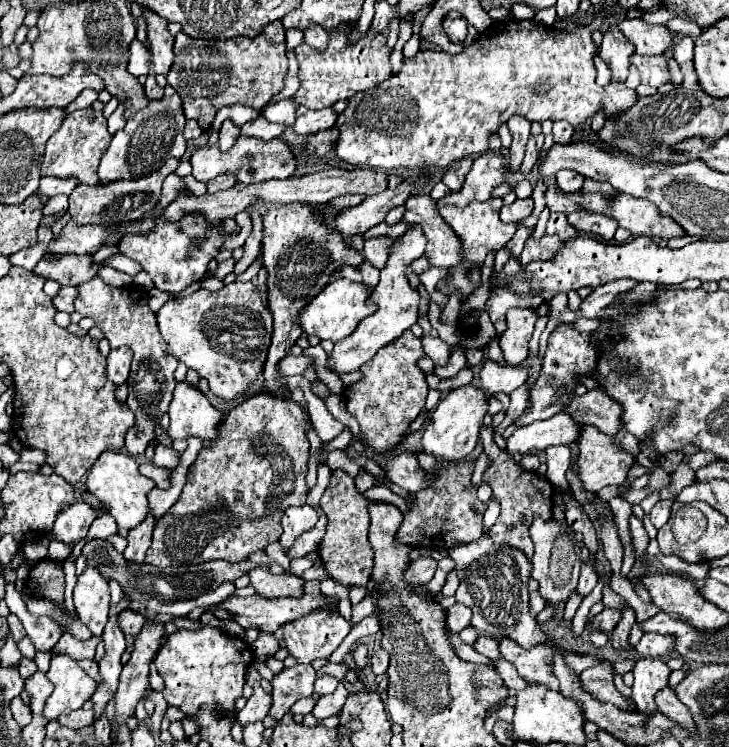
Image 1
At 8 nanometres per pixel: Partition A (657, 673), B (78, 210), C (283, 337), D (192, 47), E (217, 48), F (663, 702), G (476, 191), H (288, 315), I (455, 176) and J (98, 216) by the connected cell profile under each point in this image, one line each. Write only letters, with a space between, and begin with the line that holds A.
A
B J
C H
D E
F
G
I

